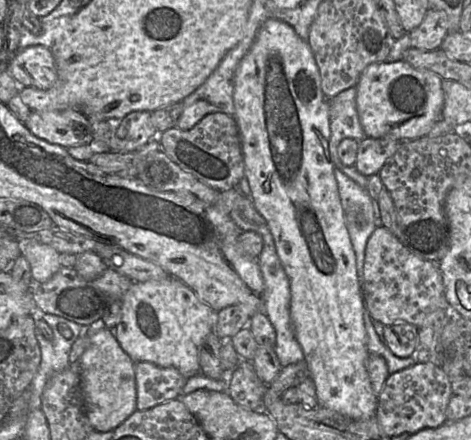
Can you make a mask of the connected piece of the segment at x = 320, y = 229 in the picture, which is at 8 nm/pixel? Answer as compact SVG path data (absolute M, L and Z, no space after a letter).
M269 18L262 24L235 72L233 104L250 199L266 221L279 260L289 278L290 319L295 338L303 351L309 378L315 385L318 407L352 419L368 419L375 414L377 396L367 370L370 353L366 343L365 306L355 252L328 150L328 98L321 89L319 69L308 42L300 38L291 25L275 18Z

